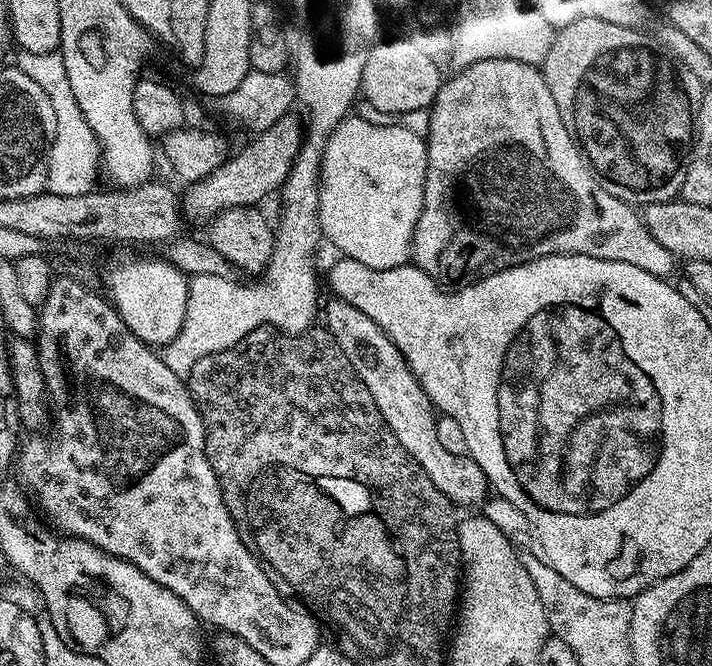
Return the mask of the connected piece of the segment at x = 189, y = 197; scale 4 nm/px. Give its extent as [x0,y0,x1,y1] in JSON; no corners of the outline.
[182,114,305,221]

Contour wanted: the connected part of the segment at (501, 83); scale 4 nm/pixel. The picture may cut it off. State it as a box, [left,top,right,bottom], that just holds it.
[411,58,674,282]

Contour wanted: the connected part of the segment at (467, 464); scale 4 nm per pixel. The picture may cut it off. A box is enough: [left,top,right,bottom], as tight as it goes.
[322,299,490,509]

